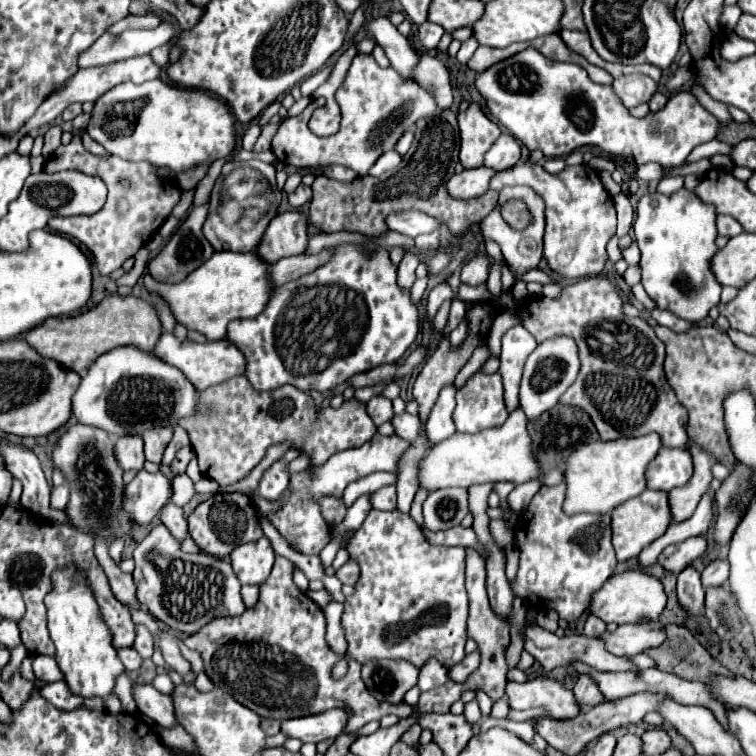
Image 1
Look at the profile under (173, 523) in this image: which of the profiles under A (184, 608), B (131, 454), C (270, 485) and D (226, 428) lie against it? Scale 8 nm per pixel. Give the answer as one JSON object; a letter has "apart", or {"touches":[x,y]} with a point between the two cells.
{"A":{"touches":[170,533]},"B":"apart","C":"apart","D":"apart"}

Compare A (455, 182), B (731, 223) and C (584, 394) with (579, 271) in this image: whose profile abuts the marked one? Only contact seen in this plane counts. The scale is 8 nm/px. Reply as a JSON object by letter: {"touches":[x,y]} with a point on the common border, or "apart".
{"A":{"touches":[491,179]},"B":"apart","C":{"touches":[583,278]}}

